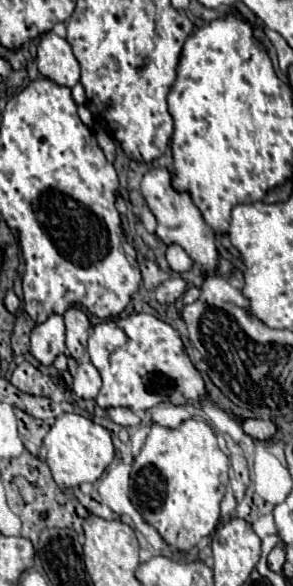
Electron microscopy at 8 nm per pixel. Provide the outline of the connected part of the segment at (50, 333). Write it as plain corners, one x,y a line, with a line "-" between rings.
51,315
31,331
31,355
41,365
51,365
65,351
65,325
61,315

